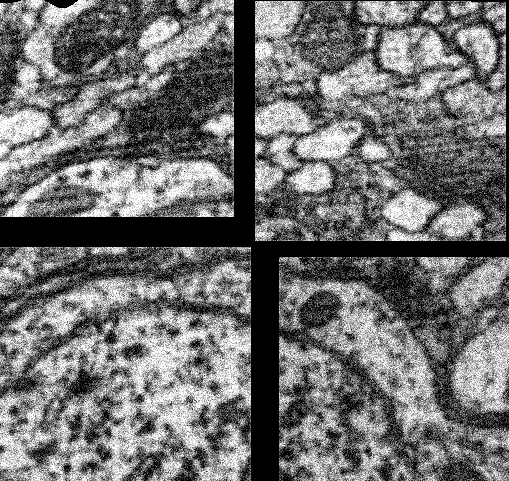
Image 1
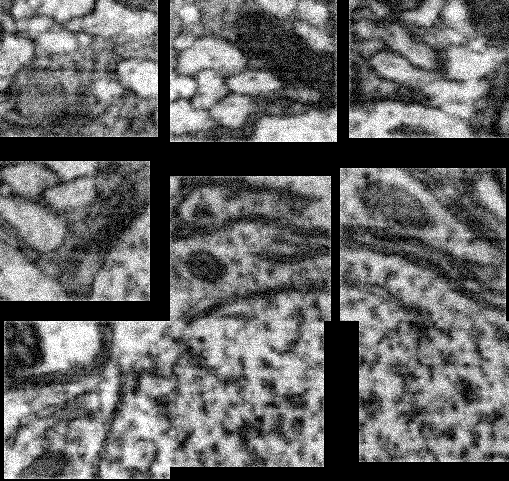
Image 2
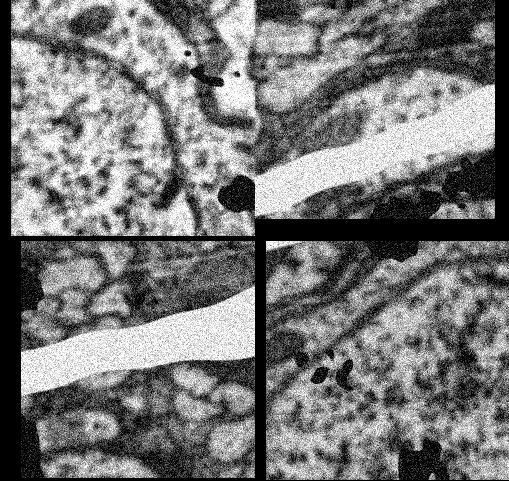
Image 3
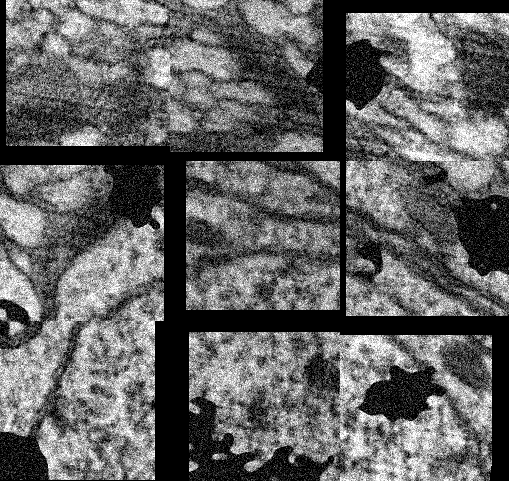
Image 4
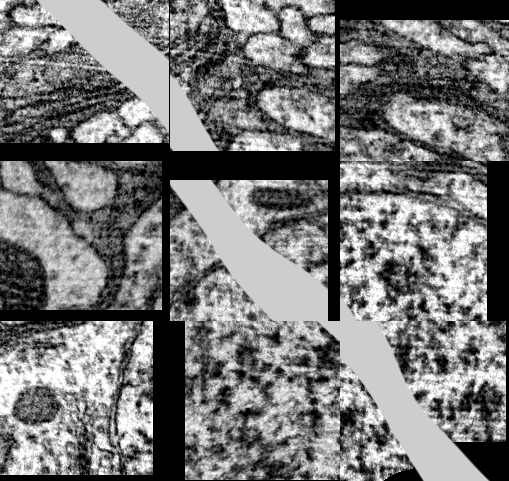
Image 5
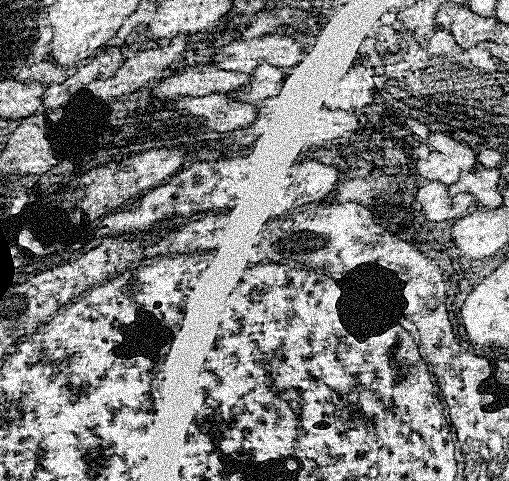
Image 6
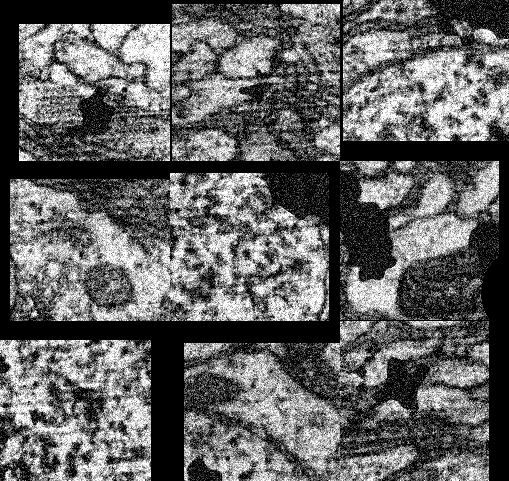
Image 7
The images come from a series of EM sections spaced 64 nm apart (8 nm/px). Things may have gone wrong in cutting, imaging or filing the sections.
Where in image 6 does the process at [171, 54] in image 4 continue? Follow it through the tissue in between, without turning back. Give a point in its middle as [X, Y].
[244, 57]

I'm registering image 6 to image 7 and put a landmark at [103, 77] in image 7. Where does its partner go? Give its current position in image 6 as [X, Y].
[479, 44]

